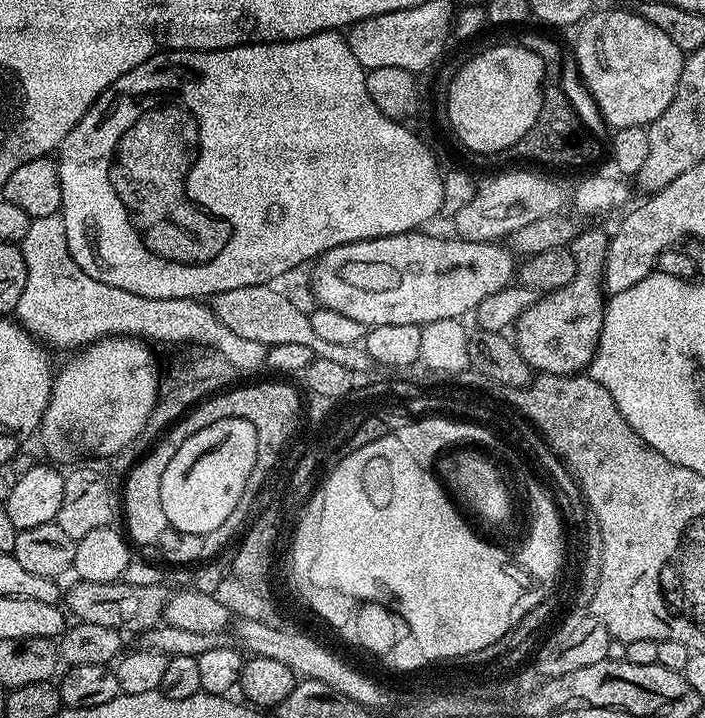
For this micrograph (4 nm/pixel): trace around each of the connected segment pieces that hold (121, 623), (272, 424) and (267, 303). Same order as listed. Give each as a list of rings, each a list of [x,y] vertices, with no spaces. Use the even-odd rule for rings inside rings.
[[[77,579],[62,596],[62,604],[72,612],[79,623],[94,623],[97,626],[119,628],[121,633],[139,632],[145,634],[164,619],[164,604],[169,593],[159,584],[154,586],[130,586],[123,582],[86,582]],[[72,611],[72,612],[71,612]]]
[[[273,382],[257,383],[244,384],[241,388],[230,389],[229,392],[220,390],[201,400],[195,407],[190,408],[179,420],[172,424],[148,448],[150,449],[149,452],[146,453],[145,451],[136,460],[135,464],[128,469],[126,475],[123,477],[122,518],[124,516],[125,525],[123,524],[123,527],[126,529],[127,539],[133,545],[141,544],[144,548],[153,548],[154,551],[161,552],[172,564],[192,564],[195,560],[203,561],[205,559],[204,537],[186,534],[182,530],[175,528],[170,522],[170,518],[166,518],[166,510],[162,510],[162,494],[160,493],[162,474],[166,474],[166,466],[170,466],[170,458],[174,458],[174,454],[178,454],[178,446],[182,446],[182,442],[186,442],[186,438],[194,438],[194,434],[198,434],[198,430],[210,426],[210,422],[218,422],[227,416],[241,416],[243,420],[250,422],[250,426],[254,426],[254,434],[258,434],[257,458],[262,458],[262,454],[266,450],[280,448],[280,440],[284,440],[284,436],[288,436],[290,429],[290,396],[292,396],[292,392],[289,392],[288,388],[277,387]]]
[[[255,284],[254,286],[238,286],[238,290],[222,290],[222,294],[214,294],[210,297],[210,307],[218,322],[222,326],[234,330],[242,338],[251,338],[253,342],[262,342],[269,348],[283,346],[285,342],[307,346],[315,358],[327,358],[341,366],[346,366],[354,374],[360,374],[367,368],[373,367],[372,359],[363,343],[342,346],[331,342],[325,342],[318,338],[318,334],[310,327],[310,318],[305,309],[300,309],[294,301],[288,300],[284,292],[279,292],[272,284]]]

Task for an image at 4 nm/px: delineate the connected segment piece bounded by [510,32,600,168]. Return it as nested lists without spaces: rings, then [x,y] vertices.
[[[528,32],[519,37],[518,42],[526,50],[534,50],[544,63],[544,101],[542,110],[534,122],[534,126],[510,150],[520,160],[533,160],[536,164],[553,164],[556,168],[580,168],[588,164],[600,152],[600,144],[588,137],[580,116],[574,105],[568,101],[564,88],[560,85],[560,48],[548,36],[539,36],[536,32]]]

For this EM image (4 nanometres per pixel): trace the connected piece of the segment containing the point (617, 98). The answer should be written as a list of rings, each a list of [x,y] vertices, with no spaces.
[[[616,8],[613,12],[600,11],[593,11],[578,28],[580,33],[576,36],[576,64],[580,67],[580,76],[584,79],[597,110],[604,115],[605,122],[609,124],[609,129],[626,126],[642,128],[653,124],[666,110],[666,106],[670,106],[678,90],[686,54],[674,44],[669,35],[646,18],[640,17],[635,10],[623,12],[622,9]]]

